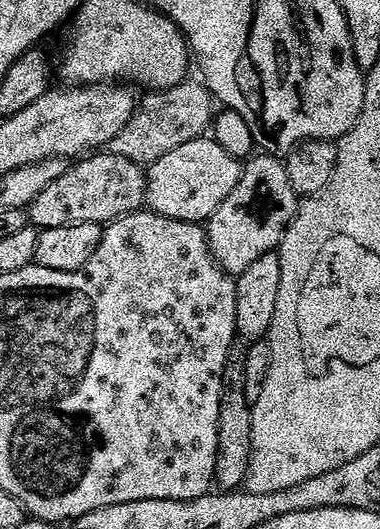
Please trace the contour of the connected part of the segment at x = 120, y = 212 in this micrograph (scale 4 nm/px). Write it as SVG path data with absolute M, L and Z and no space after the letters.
M99 151L94 155L84 156L78 160L57 183L49 183L37 199L29 206L29 221L34 228L42 231L53 227L73 227L81 223L93 223L104 227L113 221L120 221L122 217L127 217L131 213L138 213L147 205L147 174L144 166L129 159L122 158L121 155L113 154L110 151Z

